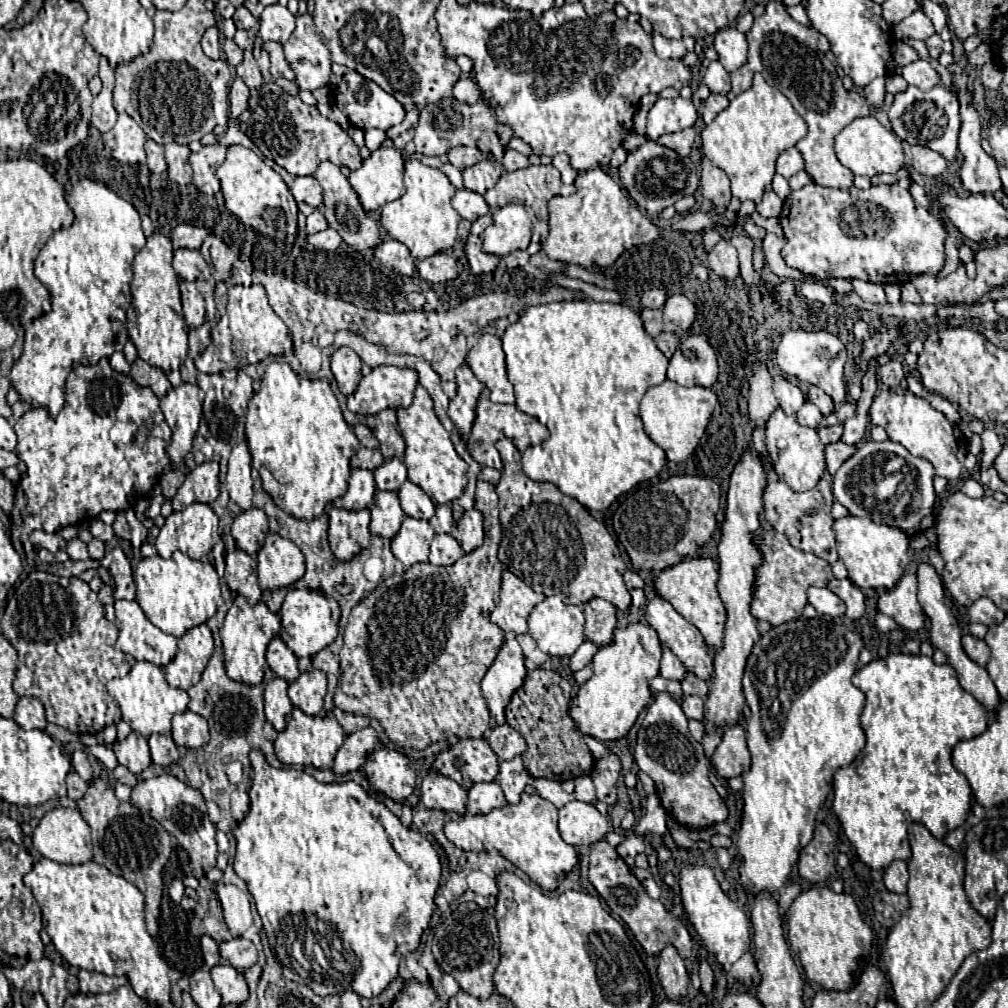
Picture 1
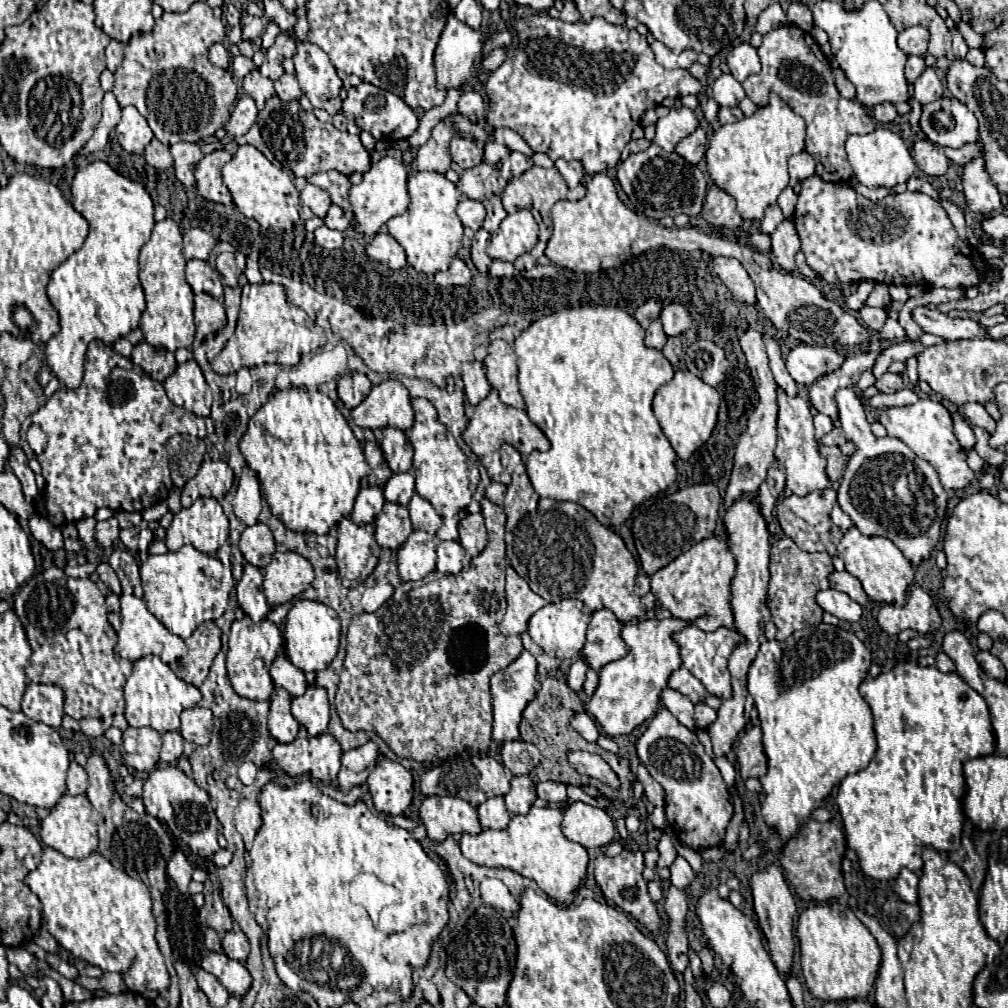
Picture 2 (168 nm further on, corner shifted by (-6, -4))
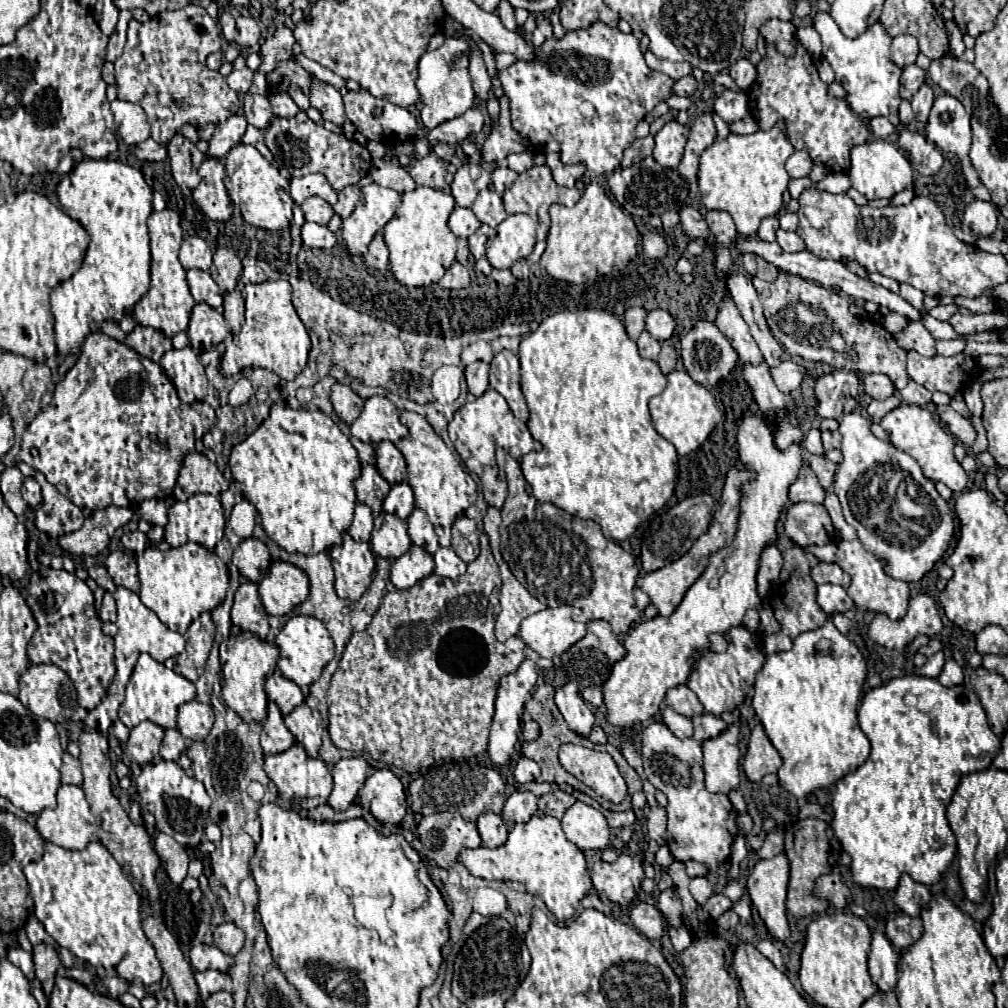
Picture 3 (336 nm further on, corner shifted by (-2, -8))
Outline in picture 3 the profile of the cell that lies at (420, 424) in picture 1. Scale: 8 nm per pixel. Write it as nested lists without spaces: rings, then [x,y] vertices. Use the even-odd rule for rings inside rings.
[[[404,410],[400,414],[400,422],[406,424],[410,430],[410,434],[402,438],[396,446],[404,454],[408,464],[408,484],[414,490],[416,508],[424,510],[432,524],[440,524],[435,527],[435,532],[440,538],[440,546],[449,547],[452,540],[451,528],[446,526],[452,526],[452,522],[470,504],[476,502],[476,482],[468,472],[464,472],[460,460],[454,458],[454,454],[448,450],[444,440],[432,430],[432,426],[428,426],[428,420],[422,414]]]

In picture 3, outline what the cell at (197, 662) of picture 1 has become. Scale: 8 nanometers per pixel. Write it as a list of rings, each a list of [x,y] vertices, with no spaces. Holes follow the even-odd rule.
[[[208,612],[202,614],[198,620],[194,620],[188,632],[184,634],[186,650],[174,658],[172,670],[176,670],[190,682],[196,682],[204,672],[204,666],[214,642],[214,634],[216,634],[216,626]]]

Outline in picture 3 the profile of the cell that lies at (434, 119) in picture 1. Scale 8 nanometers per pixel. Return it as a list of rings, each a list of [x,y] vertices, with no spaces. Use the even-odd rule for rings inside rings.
[[[430,150],[428,156],[414,160],[410,168],[410,176],[414,178],[416,184],[432,186],[432,188],[446,188],[446,182],[444,182],[446,166],[434,150]]]

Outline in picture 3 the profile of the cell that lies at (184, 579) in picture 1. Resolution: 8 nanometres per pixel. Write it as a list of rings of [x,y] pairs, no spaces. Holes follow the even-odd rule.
[[[186,542],[166,552],[146,548],[138,558],[140,600],[148,606],[170,630],[186,634],[188,626],[204,612],[212,612],[226,598],[228,574],[220,558],[196,542]]]

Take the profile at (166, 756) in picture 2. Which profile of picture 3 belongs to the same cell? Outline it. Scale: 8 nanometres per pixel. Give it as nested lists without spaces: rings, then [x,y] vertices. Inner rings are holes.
[[[168,730],[164,734],[164,740],[162,740],[162,748],[160,748],[160,756],[164,760],[178,760],[180,752],[184,750],[186,746],[186,740],[182,738],[182,734],[178,730]]]

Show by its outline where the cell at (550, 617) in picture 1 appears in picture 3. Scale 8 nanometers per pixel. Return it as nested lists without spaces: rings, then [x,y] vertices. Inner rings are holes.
[[[572,606],[546,608],[524,618],[518,636],[542,658],[562,656],[586,634],[586,624],[576,618],[578,614],[580,610]]]

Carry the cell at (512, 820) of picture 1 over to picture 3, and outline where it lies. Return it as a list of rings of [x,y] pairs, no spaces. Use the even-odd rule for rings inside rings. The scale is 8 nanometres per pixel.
[[[533,816],[526,824],[516,824],[504,846],[462,850],[458,858],[474,876],[486,880],[516,880],[522,882],[530,894],[544,900],[558,920],[574,916],[580,900],[590,890],[590,874],[586,872],[584,854],[578,846],[566,840],[560,821],[552,816]]]

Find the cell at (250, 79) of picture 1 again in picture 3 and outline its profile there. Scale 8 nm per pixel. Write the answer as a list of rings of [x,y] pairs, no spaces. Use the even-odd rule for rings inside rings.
[[[246,92],[244,94],[244,116],[252,126],[264,130],[268,126],[268,122],[272,120],[272,116],[274,116],[268,96]]]

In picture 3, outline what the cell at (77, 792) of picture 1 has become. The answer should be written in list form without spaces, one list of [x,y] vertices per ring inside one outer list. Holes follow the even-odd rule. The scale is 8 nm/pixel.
[[[68,752],[64,754],[64,762],[62,762],[62,784],[74,784],[74,786],[82,786],[82,768],[80,762],[76,758],[72,758]]]

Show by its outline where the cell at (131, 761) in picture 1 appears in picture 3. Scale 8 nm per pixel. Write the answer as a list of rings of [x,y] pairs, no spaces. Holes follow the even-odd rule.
[[[142,722],[136,728],[130,730],[128,742],[124,746],[124,754],[132,764],[144,766],[154,762],[154,758],[158,756],[158,748],[162,742],[164,730],[152,722]]]

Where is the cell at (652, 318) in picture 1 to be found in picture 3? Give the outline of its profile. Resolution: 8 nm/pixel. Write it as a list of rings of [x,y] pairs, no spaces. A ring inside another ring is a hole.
[[[646,330],[640,334],[640,338],[636,340],[638,344],[638,352],[642,358],[650,358],[650,360],[656,360],[658,354],[660,354],[660,342],[656,338],[652,338]]]

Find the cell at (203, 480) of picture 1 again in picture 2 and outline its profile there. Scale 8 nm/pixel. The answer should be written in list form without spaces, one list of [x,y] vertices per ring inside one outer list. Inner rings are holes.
[[[206,458],[198,474],[184,484],[184,492],[190,496],[190,500],[202,496],[212,496],[216,500],[222,500],[224,494],[232,488],[232,482],[234,482],[234,472],[226,462]]]

